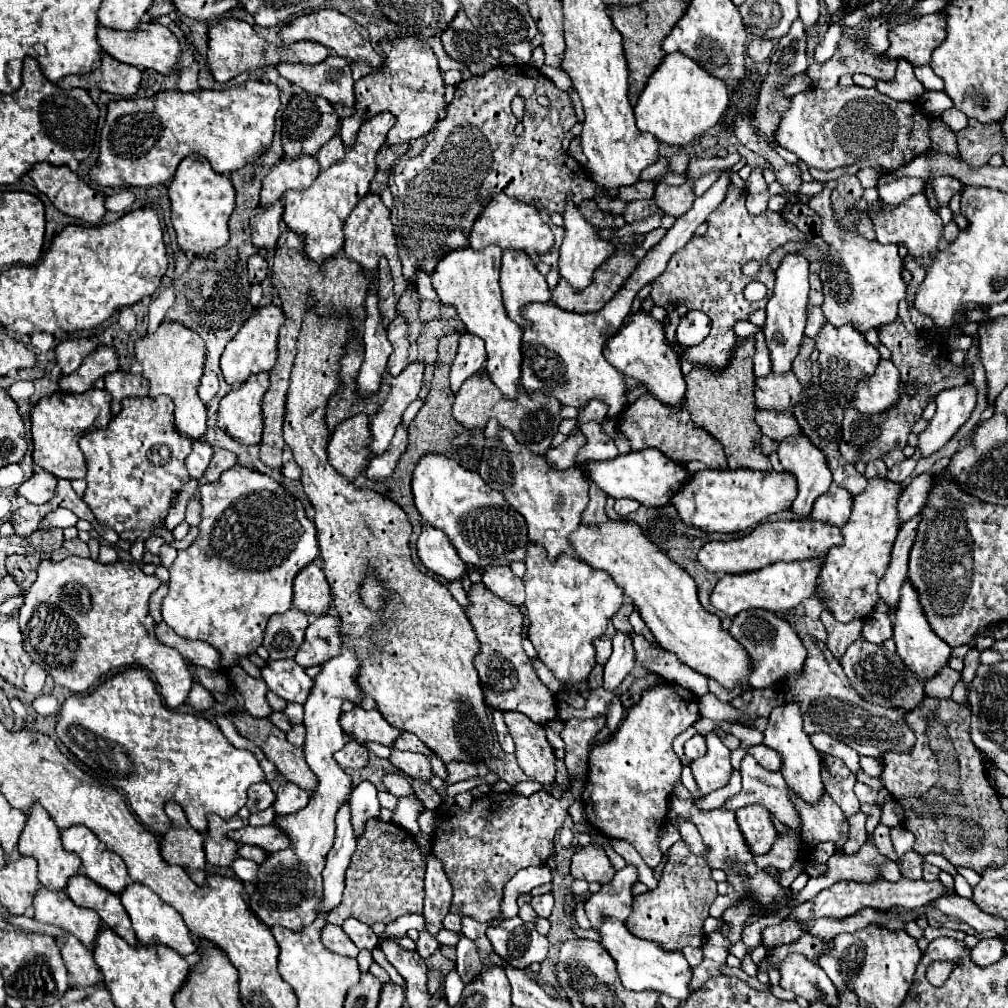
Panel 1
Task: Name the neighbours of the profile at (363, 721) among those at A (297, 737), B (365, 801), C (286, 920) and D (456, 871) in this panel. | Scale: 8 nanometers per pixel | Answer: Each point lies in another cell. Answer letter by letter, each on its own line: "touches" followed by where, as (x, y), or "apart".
A: apart
B: apart
C: touches (340, 726)
D: apart

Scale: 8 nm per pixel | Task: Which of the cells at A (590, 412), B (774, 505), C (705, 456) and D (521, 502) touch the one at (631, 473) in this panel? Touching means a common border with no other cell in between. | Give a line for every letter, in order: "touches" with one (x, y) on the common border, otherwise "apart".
A: apart
B: touches (678, 488)
C: touches (661, 452)
D: touches (584, 474)

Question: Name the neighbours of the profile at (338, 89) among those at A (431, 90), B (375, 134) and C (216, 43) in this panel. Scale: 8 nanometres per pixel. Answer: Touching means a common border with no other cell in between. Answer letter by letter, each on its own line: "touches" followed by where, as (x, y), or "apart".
A: touches (354, 95)
B: apart
C: touches (303, 64)

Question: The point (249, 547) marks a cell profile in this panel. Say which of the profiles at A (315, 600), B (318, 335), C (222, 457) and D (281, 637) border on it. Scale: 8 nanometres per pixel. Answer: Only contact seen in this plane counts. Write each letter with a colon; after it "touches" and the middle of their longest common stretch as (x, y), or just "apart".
A: touches (295, 577)
B: touches (317, 536)
C: touches (221, 474)
D: touches (268, 622)

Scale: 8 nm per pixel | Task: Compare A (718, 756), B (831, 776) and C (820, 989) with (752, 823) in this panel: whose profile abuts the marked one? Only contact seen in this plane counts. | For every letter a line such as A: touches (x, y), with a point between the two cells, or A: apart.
A: apart
B: apart
C: apart

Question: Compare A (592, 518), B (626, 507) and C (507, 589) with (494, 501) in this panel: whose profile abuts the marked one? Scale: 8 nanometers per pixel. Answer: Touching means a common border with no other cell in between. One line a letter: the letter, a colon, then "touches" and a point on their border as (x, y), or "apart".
A: apart
B: apart
C: touches (494, 566)

